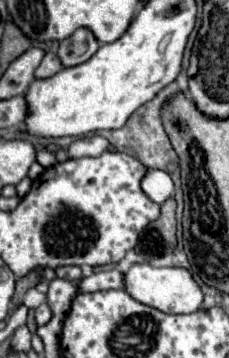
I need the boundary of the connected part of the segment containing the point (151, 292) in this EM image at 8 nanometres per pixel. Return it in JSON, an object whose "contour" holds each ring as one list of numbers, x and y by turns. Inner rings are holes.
{"contour":[[132,264,124,274,126,292,138,302,152,306,164,314,192,314,202,306,202,290,184,268,154,268,150,264]]}

